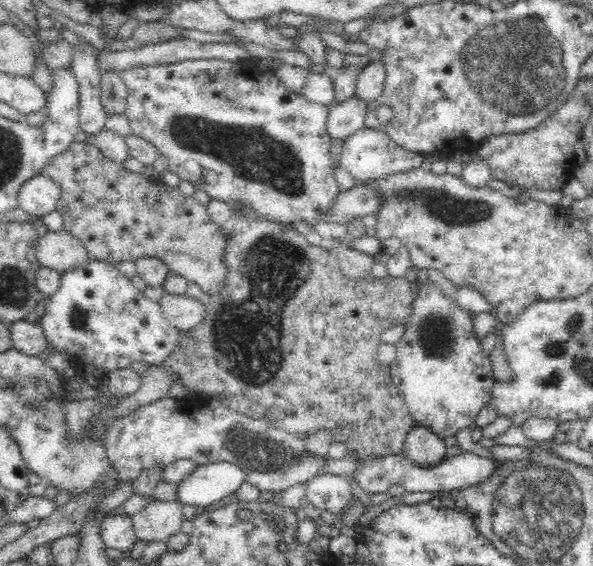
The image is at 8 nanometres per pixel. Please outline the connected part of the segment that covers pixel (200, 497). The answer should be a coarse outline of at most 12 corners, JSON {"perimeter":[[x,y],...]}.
{"perimeter":[[232,463],[197,465],[176,483],[183,505],[215,505],[244,473]]}

